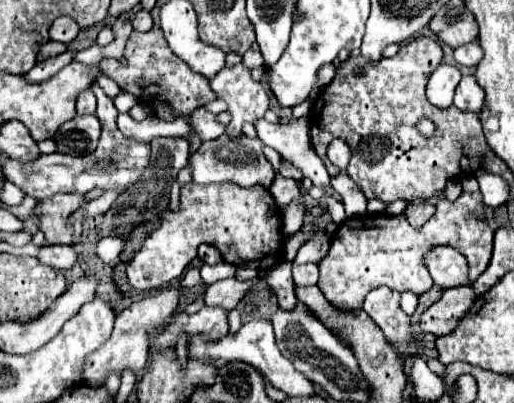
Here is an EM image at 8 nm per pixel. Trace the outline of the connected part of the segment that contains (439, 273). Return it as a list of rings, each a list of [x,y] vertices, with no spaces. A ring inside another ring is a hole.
[[[453,247],[431,249],[423,261],[425,267],[429,267],[435,285],[441,289],[467,285],[467,259]]]

